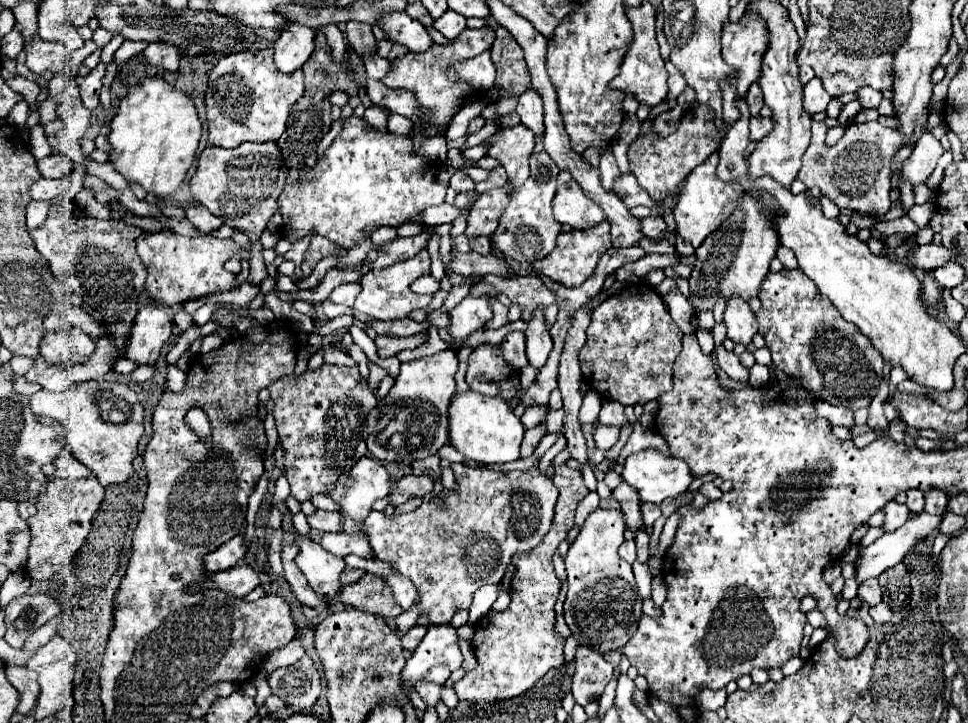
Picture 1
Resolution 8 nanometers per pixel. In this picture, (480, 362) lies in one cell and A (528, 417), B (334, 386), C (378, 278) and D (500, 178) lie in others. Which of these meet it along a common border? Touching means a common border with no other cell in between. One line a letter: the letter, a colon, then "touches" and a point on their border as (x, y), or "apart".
A: apart
B: apart
C: apart
D: apart

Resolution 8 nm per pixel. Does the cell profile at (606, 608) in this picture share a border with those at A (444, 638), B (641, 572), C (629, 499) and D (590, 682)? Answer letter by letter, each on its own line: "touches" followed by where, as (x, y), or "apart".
A: apart
B: touches (635, 583)
C: touches (623, 518)
D: touches (592, 648)

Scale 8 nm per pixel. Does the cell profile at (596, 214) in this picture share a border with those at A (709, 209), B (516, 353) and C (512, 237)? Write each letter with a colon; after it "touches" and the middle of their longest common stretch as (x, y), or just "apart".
A: apart
B: apart
C: touches (552, 199)

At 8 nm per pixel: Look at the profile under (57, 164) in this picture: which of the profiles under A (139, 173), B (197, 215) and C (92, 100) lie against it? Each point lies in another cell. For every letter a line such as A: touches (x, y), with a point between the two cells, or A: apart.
A: apart
B: apart
C: apart

